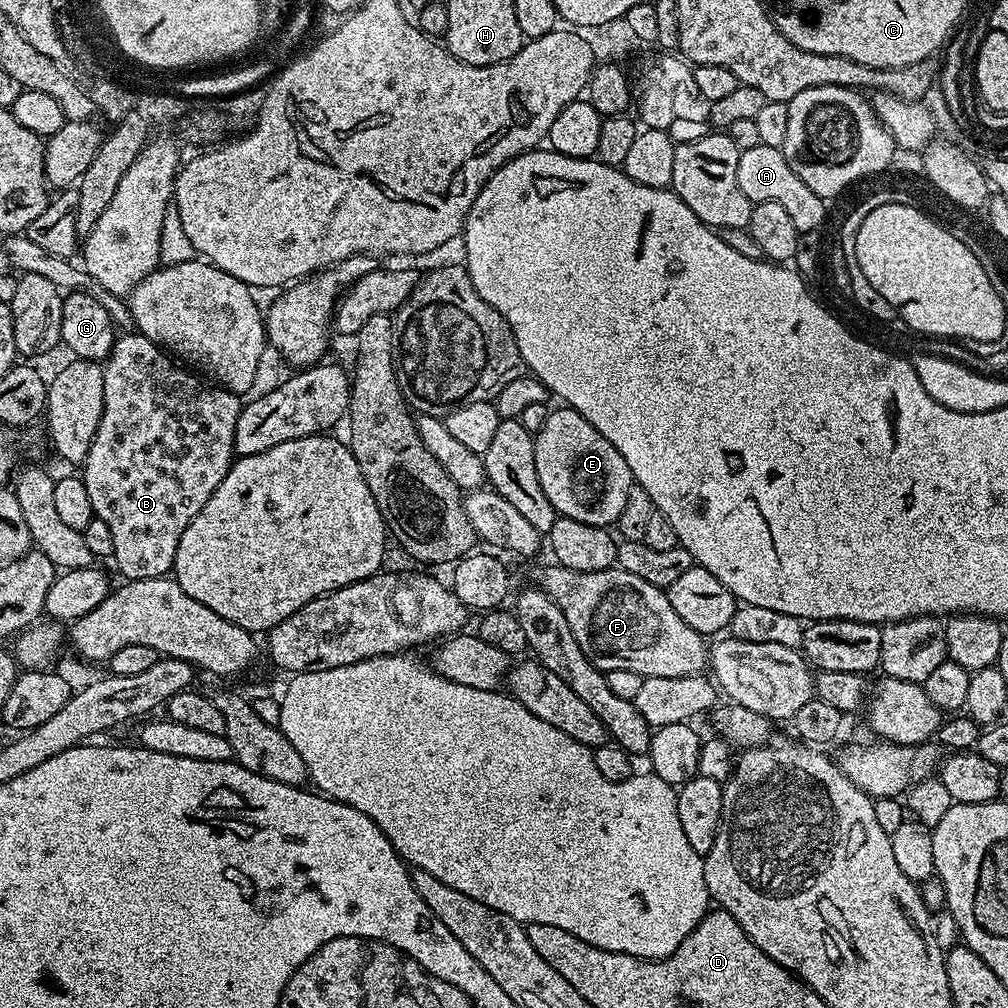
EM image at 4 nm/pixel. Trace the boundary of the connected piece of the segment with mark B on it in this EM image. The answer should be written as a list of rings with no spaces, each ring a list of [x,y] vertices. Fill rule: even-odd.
[[[135,330],[117,335],[116,341],[112,344],[112,352],[108,355],[107,360],[103,361],[102,367],[104,369],[104,409],[98,430],[94,434],[94,442],[90,442],[90,450],[82,465],[82,479],[86,486],[86,494],[90,497],[92,514],[95,519],[106,522],[106,526],[114,538],[111,559],[116,560],[116,568],[124,575],[125,581],[168,576],[176,563],[178,542],[182,538],[186,526],[190,526],[190,522],[194,522],[198,510],[202,510],[202,506],[206,506],[206,502],[210,502],[210,494],[214,494],[214,490],[218,490],[218,482],[222,482],[222,478],[226,478],[226,474],[232,466],[234,430],[238,426],[242,400],[237,393],[230,392],[223,386],[207,388],[203,384],[205,381],[199,375],[193,374],[187,367],[181,366],[159,344],[155,344],[150,338],[141,336]]]

